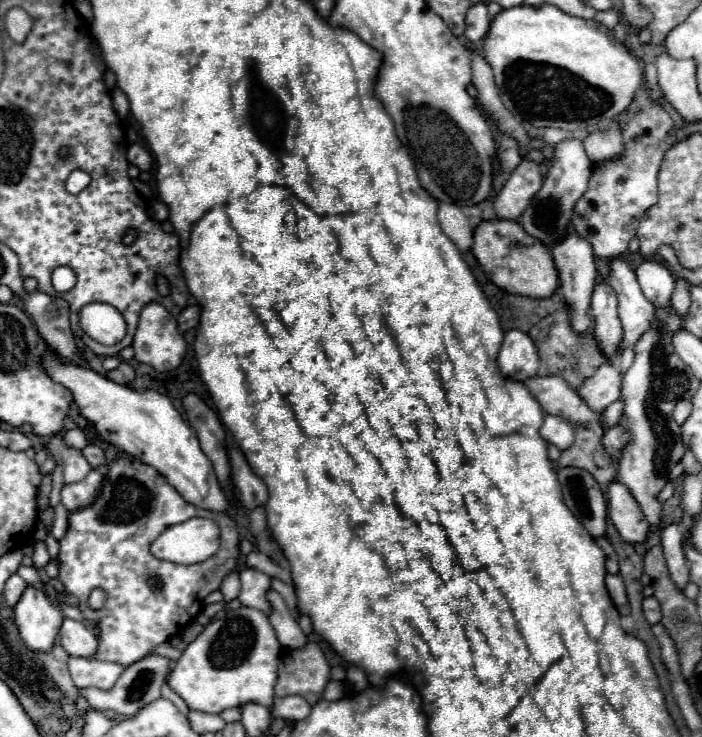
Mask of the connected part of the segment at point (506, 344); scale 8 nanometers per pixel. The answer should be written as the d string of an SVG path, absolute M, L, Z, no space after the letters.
M510 329L504 335L500 353L498 353L498 367L504 377L524 381L538 373L540 357L534 341L528 333L520 329Z

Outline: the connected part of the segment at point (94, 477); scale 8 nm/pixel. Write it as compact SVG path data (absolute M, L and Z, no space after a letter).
M92 469L82 481L76 483L66 483L60 491L62 495L62 503L68 511L74 511L76 507L84 507L88 503L92 503L92 499L96 497L96 491L100 489L100 479L102 479L102 471Z

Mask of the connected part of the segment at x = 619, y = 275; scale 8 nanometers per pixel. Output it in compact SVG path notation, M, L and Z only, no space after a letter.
M614 259L610 265L608 283L612 283L618 295L618 315L624 329L624 341L634 345L646 331L652 329L656 321L656 309L640 291L636 275L628 263Z

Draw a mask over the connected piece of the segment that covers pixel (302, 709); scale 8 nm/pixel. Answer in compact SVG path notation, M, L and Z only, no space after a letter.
M292 695L292 697L276 697L270 715L280 719L290 719L290 721L300 721L308 717L310 711L312 711L312 705L304 697Z

